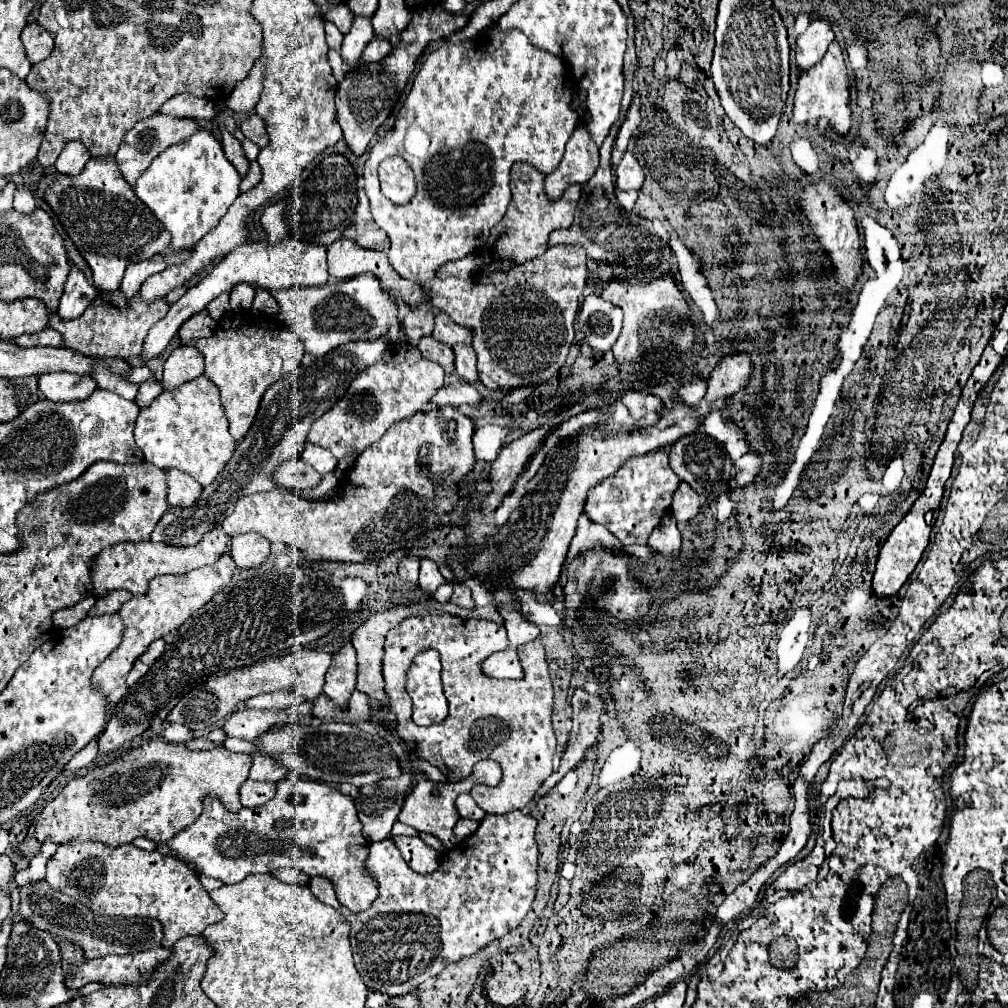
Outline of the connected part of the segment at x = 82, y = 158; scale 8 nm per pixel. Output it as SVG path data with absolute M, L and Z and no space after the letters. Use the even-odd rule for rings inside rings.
M70 142L70 144L62 150L62 154L58 156L58 160L56 160L56 170L58 170L60 174L78 176L78 174L84 170L84 166L86 166L88 160L90 160L88 148L86 148L84 144L80 144L80 142Z

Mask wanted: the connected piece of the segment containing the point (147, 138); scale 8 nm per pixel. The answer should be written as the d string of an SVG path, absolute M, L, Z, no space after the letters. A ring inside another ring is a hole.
M154 114L146 120L140 120L122 140L118 152L116 152L116 162L118 162L118 168L124 176L124 180L134 186L136 180L142 176L142 172L152 164L152 160L164 152L168 146L172 144L178 144L182 142L184 138L192 136L194 132L198 130L198 124L194 120L188 120L188 118L174 118L174 116L166 116L166 114Z

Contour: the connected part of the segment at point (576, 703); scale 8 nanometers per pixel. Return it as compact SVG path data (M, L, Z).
M574 690L572 694L572 734L570 734L570 742L562 754L560 760L560 768L542 784L548 786L548 782L560 782L562 776L572 770L578 762L582 762L584 754L588 748L592 748L596 744L596 738L600 734L600 718L604 714L604 700L602 696L592 696L586 690Z

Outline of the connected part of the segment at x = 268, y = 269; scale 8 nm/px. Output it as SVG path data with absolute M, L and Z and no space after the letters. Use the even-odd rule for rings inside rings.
M286 238L278 246L268 246L266 240L238 246L218 266L214 266L212 272L206 274L196 286L188 288L188 292L178 302L170 304L168 314L150 328L150 332L144 340L142 354L140 354L142 364L160 356L166 350L166 346L170 344L170 340L176 336L178 328L190 316L202 312L208 306L208 302L212 302L216 296L220 296L222 292L228 292L232 286L236 286L240 282L262 286L262 288L268 288L268 290L270 288L282 290L282 288L292 288L292 286L324 286L328 282L328 268L326 268L324 252L326 252L326 248L322 248L322 246L298 242L294 238Z

